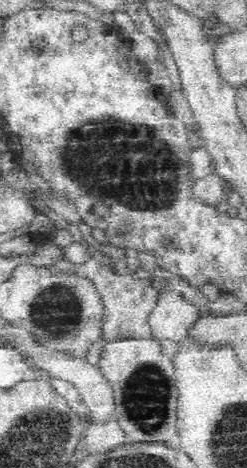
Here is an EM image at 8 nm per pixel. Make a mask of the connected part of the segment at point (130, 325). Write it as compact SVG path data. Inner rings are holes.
M98 255L92 256L83 264L59 260L58 263L52 264L51 268L57 270L57 272L77 272L79 276L85 276L97 285L97 291L101 293L105 305L105 312L103 312L105 322L103 322L101 339L106 343L131 338L152 338L153 331L151 331L151 325L149 325L149 316L159 302L160 292L151 284L149 277L140 272L119 272L119 268L112 267L111 262Z

